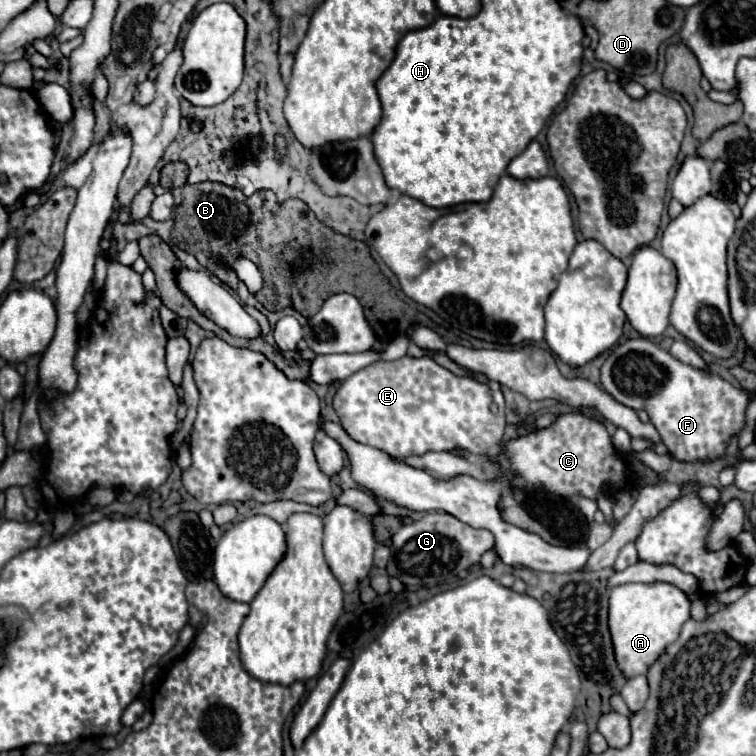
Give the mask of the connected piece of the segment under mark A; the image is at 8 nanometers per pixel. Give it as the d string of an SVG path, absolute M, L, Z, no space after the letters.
M622 584L610 590L608 630L612 638L618 670L626 678L642 676L656 662L672 640L680 634L682 624L690 618L690 598L672 584Z

